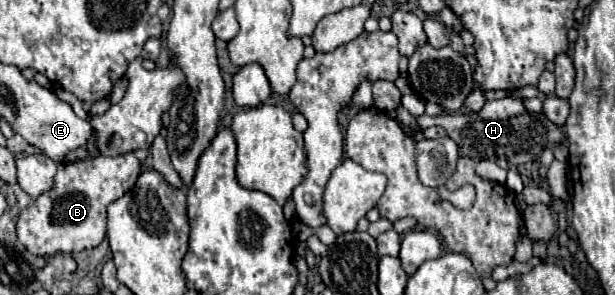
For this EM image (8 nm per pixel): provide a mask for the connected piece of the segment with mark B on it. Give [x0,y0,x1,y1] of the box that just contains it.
[17,152,141,256]

